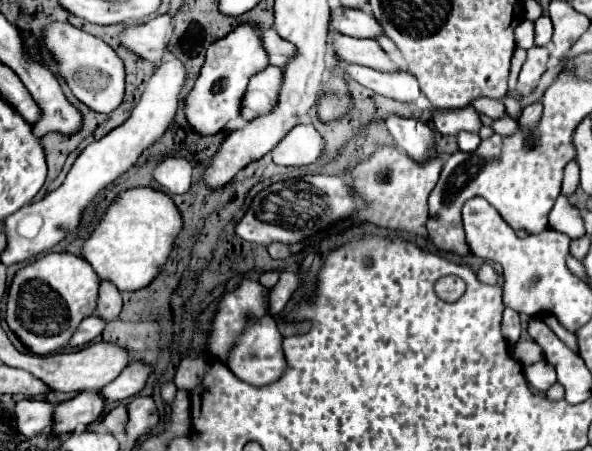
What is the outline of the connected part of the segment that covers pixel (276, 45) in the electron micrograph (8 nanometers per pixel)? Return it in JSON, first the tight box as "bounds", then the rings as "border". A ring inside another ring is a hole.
{"bounds":[261,28,295,68],"border":[[[267,28],[261,38],[263,38],[263,46],[265,46],[267,54],[269,54],[269,62],[273,66],[281,66],[283,68],[283,64],[287,64],[287,60],[291,60],[291,56],[295,56],[293,54],[295,48],[291,48],[291,44],[287,44],[287,40],[283,40],[275,32],[275,28]]]}

